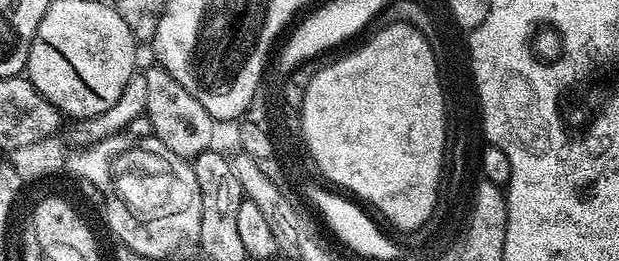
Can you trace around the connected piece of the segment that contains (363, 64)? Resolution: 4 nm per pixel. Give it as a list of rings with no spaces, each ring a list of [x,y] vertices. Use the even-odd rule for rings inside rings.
[[[390,23],[387,29],[389,32],[375,33],[373,40],[367,41],[362,48],[347,53],[342,60],[337,60],[334,64],[319,69],[304,85],[302,100],[305,101],[306,131],[311,134],[315,156],[321,160],[321,169],[325,174],[324,179],[330,185],[338,184],[338,186],[333,186],[352,194],[358,201],[368,205],[370,209],[378,208],[395,227],[407,230],[411,222],[424,220],[427,205],[433,204],[433,164],[441,161],[441,144],[439,144],[441,100],[439,100],[437,79],[441,77],[442,73],[438,71],[435,54],[432,53],[432,45],[425,40],[423,33],[407,30],[403,23]]]

